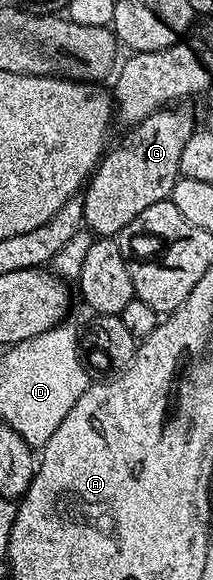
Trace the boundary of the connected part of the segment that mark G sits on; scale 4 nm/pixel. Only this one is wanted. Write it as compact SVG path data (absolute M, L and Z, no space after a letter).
M177 107L159 109L132 126L126 132L129 134L102 156L83 189L84 228L90 233L116 238L117 232L127 227L139 211L172 198L181 171L179 158L183 147L187 147L187 139L195 132L192 115L185 109L173 108Z

